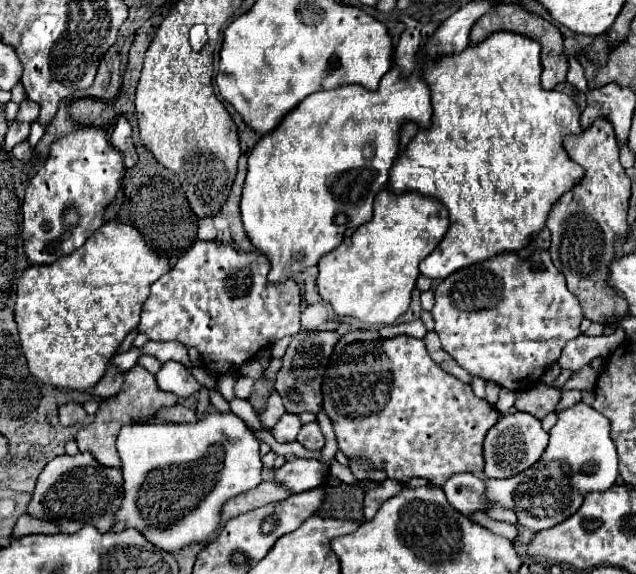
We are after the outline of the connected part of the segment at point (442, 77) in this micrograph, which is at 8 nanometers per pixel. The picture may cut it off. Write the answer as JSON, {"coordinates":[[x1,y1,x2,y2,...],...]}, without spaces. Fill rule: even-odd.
{"coordinates":[[499,30,499,32,489,34,481,44,475,44,475,46,469,44,463,52,443,54,443,58,441,56,439,58,429,58,429,62,421,66,421,72,423,72,421,78,429,84,429,90,431,90,431,106,433,106,431,126,421,128,411,138,407,148,399,152,399,156,393,162,393,168,389,170,389,188,395,194,417,190,417,192,421,192,425,196,437,198,449,210,449,230,447,230,447,234,443,236,441,244,419,264,419,272,423,276,431,278,431,280,443,280,449,274,453,274,455,270,471,266,475,262,483,262,483,260,487,260,487,258,491,258,491,256,495,256,499,252,517,252,517,250,521,250,531,240,531,236,537,234,545,226,545,220,547,220,547,214,549,214,553,202,563,192,567,192,575,182,579,182,579,178,583,176,583,168,577,162,573,162,567,156,567,152,563,150,563,146,561,146,563,136,579,134,583,130,581,124,579,124,579,110,577,110,575,102,567,94,561,94,561,92,555,92,555,90,547,92,547,90,541,88,541,82,539,82,539,70,541,70,539,50,541,48,539,48,539,44,535,40,531,40,527,36,519,36,515,32]]}

